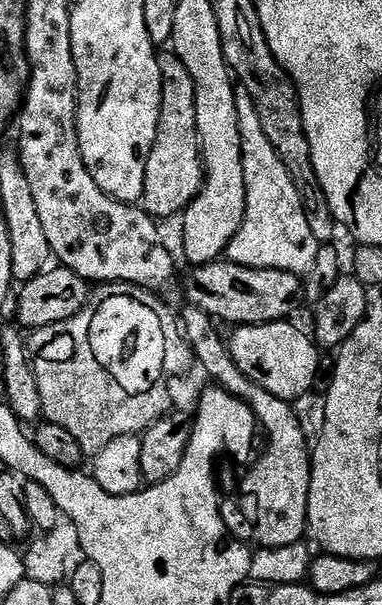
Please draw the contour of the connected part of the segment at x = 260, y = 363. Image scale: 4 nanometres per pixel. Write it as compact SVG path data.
M291 321L236 326L229 335L229 350L237 369L261 389L288 401L311 391L319 375L319 347Z

